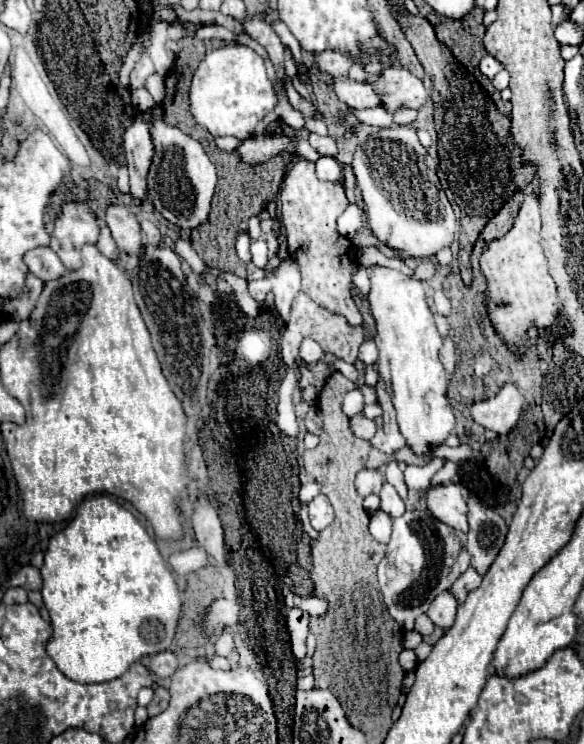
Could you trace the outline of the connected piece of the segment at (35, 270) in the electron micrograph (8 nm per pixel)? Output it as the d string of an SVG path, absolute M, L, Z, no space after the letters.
M44 246L26 252L24 262L28 264L28 270L44 282L56 280L66 272L66 266L60 262L58 254L52 248L44 248Z

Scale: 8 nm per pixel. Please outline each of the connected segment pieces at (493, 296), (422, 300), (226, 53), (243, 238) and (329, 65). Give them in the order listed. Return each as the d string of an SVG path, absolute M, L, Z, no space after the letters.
M528 194L524 198L512 230L484 248L480 266L488 280L488 316L508 348L516 354L522 352L530 324L546 328L548 340L552 340L552 326L558 322L558 296L540 246L540 212L536 194Z
M374 264L368 270L372 286L368 300L378 328L378 334L374 338L380 350L378 376L388 382L398 426L408 446L416 454L426 454L432 446L442 444L454 430L454 412L446 400L448 374L438 362L442 336L436 330L420 280L380 264Z
M222 46L206 54L194 72L190 86L190 112L212 136L234 136L248 140L258 124L276 108L274 82L266 74L264 58L248 46Z
M240 232L240 234L236 236L235 249L236 252L238 252L238 258L244 260L244 262L250 262L248 246L250 246L250 236L248 236L248 232Z
M326 50L319 54L317 65L321 71L328 72L336 78L340 76L340 72L348 74L348 67L351 67L352 62L338 52Z

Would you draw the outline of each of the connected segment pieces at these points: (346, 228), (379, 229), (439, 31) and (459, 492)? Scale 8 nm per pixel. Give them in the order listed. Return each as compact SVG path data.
M350 204L350 206L344 210L344 214L338 218L338 232L340 232L342 236L350 238L350 236L354 236L354 234L362 228L362 224L364 224L364 220L362 220L362 210L360 210L358 206Z
M392 124L368 136L352 156L352 170L368 208L370 228L380 242L412 258L430 258L454 242L454 210L436 176L436 164L412 126Z
M480 8L470 10L462 20L450 20L448 22L430 22L436 28L436 36L438 40L450 48L450 52L454 54L454 58L482 84L482 88L490 94L490 98L494 100L496 108L502 114L510 114L512 104L504 102L500 98L500 92L492 86L492 82L482 76L478 72L478 62L486 56L486 48L482 44L482 36L486 32L484 24L482 24L482 16L484 12Z
M446 484L446 486L428 488L424 498L426 498L430 512L438 520L452 526L454 530L460 530L464 534L468 532L466 498L464 498L464 488L460 484Z

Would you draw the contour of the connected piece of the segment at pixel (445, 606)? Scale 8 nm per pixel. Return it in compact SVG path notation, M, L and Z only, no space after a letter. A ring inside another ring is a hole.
M442 592L442 594L438 594L438 596L434 598L434 602L430 604L426 616L434 622L434 626L448 630L450 626L454 626L456 610L458 610L456 598L454 598L450 592Z

